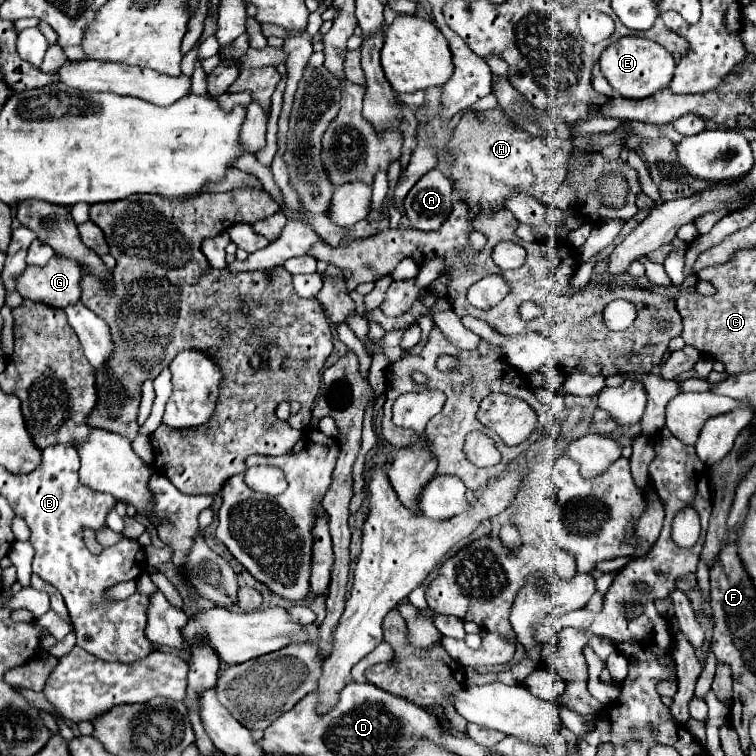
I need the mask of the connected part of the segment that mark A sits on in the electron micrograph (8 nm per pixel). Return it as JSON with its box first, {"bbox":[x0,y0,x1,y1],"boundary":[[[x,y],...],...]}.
{"bbox":[404,169,452,231],"boundary":[[[430,169],[406,195],[404,215],[410,227],[420,231],[438,229],[452,213],[452,179],[440,169]]]}

